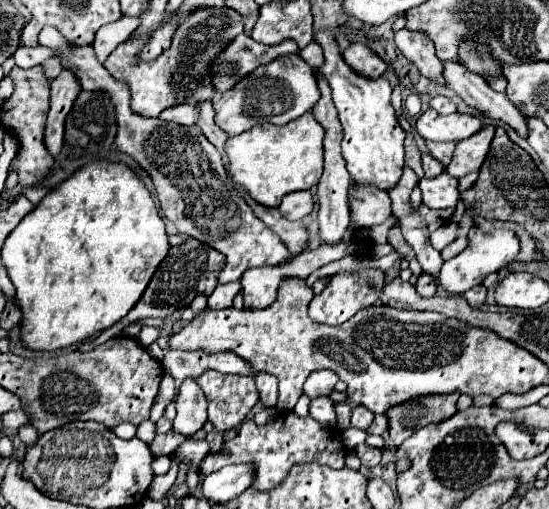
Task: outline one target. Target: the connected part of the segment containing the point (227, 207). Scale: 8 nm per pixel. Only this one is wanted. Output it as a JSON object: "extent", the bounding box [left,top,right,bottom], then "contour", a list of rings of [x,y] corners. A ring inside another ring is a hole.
{"extent":[39,28,293,284],"contour":[[[43,28],[39,34],[39,46],[51,48],[61,60],[61,66],[75,74],[83,90],[105,90],[111,94],[119,124],[115,138],[117,148],[131,156],[135,164],[151,176],[161,210],[177,226],[179,234],[197,238],[199,242],[215,248],[225,256],[225,268],[219,272],[217,280],[219,284],[241,280],[247,268],[265,264],[279,266],[293,258],[279,236],[275,236],[275,232],[271,232],[239,196],[237,188],[223,168],[219,152],[199,132],[197,126],[179,126],[173,122],[163,122],[159,118],[143,118],[131,112],[127,84],[115,80],[105,70],[105,66],[97,62],[91,46],[67,44],[57,28]]]}

